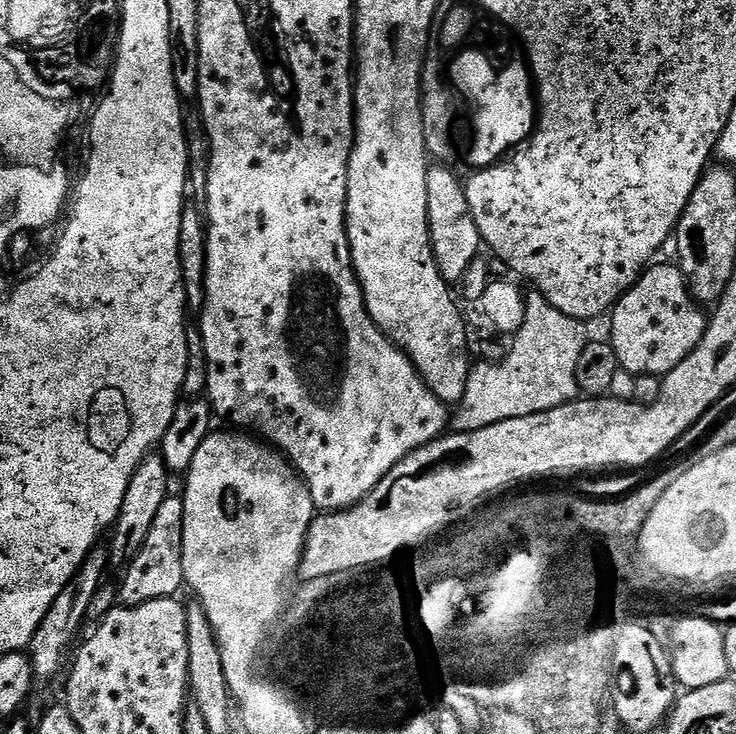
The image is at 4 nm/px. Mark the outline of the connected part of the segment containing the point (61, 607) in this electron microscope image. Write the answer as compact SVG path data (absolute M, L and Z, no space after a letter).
M104 546L93 548L91 554L84 559L84 564L74 574L72 581L62 590L62 594L54 598L54 606L46 610L46 618L42 618L31 644L26 649L32 662L32 671L39 679L41 676L42 679L48 680L51 676L59 674L60 667L64 664L64 651L77 643L76 635L79 634L84 620L89 619L90 602L94 602L94 594L102 586L103 580L100 579L109 568L109 549Z

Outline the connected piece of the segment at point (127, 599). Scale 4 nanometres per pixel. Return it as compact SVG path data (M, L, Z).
M170 494L162 502L151 523L150 534L134 559L123 571L124 581L118 584L118 600L125 608L142 606L146 602L175 597L179 588L185 587L182 566L183 502L179 495Z

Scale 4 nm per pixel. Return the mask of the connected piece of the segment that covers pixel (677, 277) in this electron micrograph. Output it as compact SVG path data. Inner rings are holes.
M653 263L645 271L644 275L616 301L611 309L613 318L613 334L611 345L617 362L623 371L631 372L633 376L667 376L674 366L678 366L698 346L698 342L704 337L708 329L709 317L704 316L705 309L692 299L687 284L684 283L684 275L675 263Z

